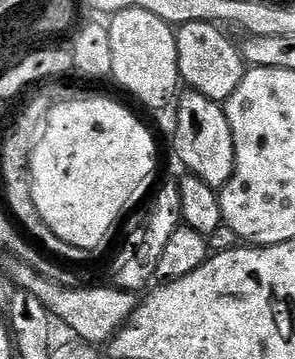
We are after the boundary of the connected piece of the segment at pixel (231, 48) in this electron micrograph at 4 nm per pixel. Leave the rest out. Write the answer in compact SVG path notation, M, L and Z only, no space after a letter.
M195 21L176 28L177 56L181 83L190 91L198 91L212 103L224 104L226 99L239 89L247 64L241 55L241 48L224 35L222 28L215 22Z

